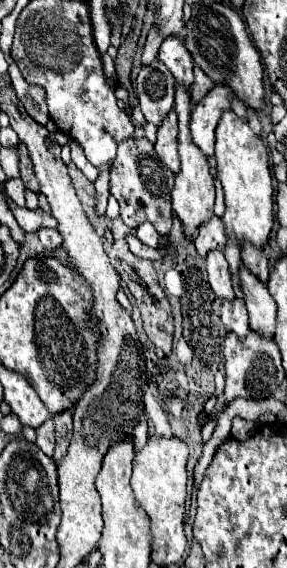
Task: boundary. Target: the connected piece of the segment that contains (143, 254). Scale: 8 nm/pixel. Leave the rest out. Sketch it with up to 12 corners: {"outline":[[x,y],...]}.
{"outline":[[127,235],[131,253],[139,259],[155,261],[161,249],[151,249],[133,235]]}

